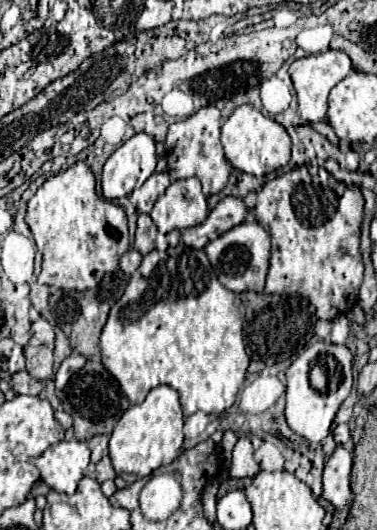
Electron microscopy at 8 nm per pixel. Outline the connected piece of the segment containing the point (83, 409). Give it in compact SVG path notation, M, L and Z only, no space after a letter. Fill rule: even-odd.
M90 359L80 371L76 371L62 391L62 407L74 419L74 435L78 441L92 439L100 433L112 433L116 421L128 409L128 399L120 391L116 379L104 369L98 359Z

